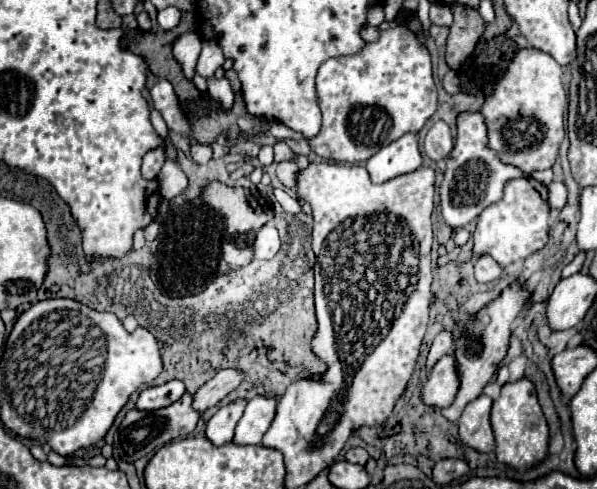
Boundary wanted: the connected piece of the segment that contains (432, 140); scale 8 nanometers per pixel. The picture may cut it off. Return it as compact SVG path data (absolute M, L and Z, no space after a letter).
M443 120L435 122L425 136L425 154L431 160L441 160L451 154L451 148L453 148L453 136L449 132L449 126Z

